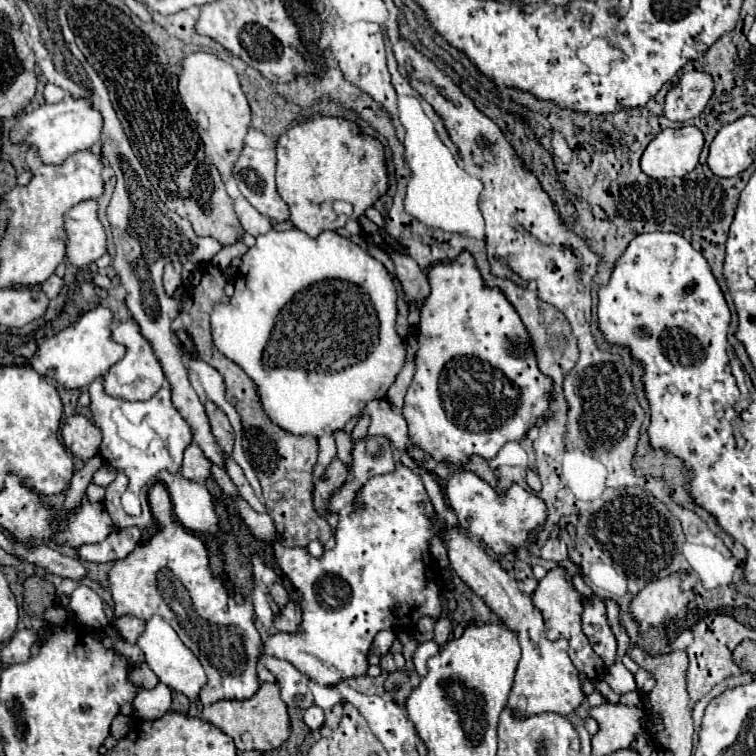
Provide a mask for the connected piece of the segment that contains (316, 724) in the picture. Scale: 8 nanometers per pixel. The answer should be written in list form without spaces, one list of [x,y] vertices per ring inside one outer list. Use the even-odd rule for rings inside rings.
[[[312,706],[308,710],[304,710],[304,722],[312,728],[312,730],[318,730],[324,722],[324,712],[320,706]]]

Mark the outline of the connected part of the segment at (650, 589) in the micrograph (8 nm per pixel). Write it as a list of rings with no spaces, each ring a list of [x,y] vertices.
[[[672,572],[666,578],[646,584],[632,600],[632,616],[638,622],[660,626],[668,618],[686,614],[688,604],[694,600],[694,590],[682,590],[684,572]]]

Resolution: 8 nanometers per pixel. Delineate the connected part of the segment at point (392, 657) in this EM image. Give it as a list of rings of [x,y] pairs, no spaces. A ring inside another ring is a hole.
[[[386,652],[386,654],[380,658],[380,666],[382,666],[382,670],[386,670],[386,672],[406,670],[406,668],[404,668],[404,658],[402,658],[400,654],[392,654],[392,652]]]

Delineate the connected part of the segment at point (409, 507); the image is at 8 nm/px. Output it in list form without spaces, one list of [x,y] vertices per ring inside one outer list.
[[[398,464],[398,468],[390,474],[382,474],[382,476],[374,476],[370,478],[364,486],[362,486],[362,492],[360,492],[360,500],[362,500],[362,510],[352,510],[350,514],[344,514],[340,516],[338,520],[338,526],[336,526],[336,532],[334,532],[334,538],[336,538],[336,546],[332,550],[326,550],[322,558],[312,558],[304,548],[284,548],[280,542],[274,544],[274,556],[276,556],[276,562],[278,566],[282,568],[282,572],[292,580],[292,584],[296,586],[296,590],[302,594],[300,598],[300,608],[302,608],[302,622],[298,626],[296,632],[274,632],[270,634],[266,640],[264,640],[264,654],[266,656],[274,656],[274,658],[280,658],[280,660],[288,660],[292,662],[300,672],[304,672],[312,682],[320,684],[320,686],[334,686],[338,684],[340,680],[346,680],[346,678],[354,678],[354,676],[362,676],[366,674],[368,670],[368,654],[370,654],[370,648],[372,648],[372,642],[374,642],[374,636],[380,632],[380,630],[398,630],[398,628],[414,628],[412,622],[416,622],[418,618],[422,616],[434,616],[434,618],[440,618],[440,612],[442,612],[442,604],[440,604],[440,576],[436,570],[436,566],[430,562],[430,552],[428,552],[428,540],[436,534],[436,528],[434,524],[430,522],[428,514],[434,510],[430,500],[428,500],[428,494],[422,486],[422,480],[410,470],[406,468],[404,464]]]

